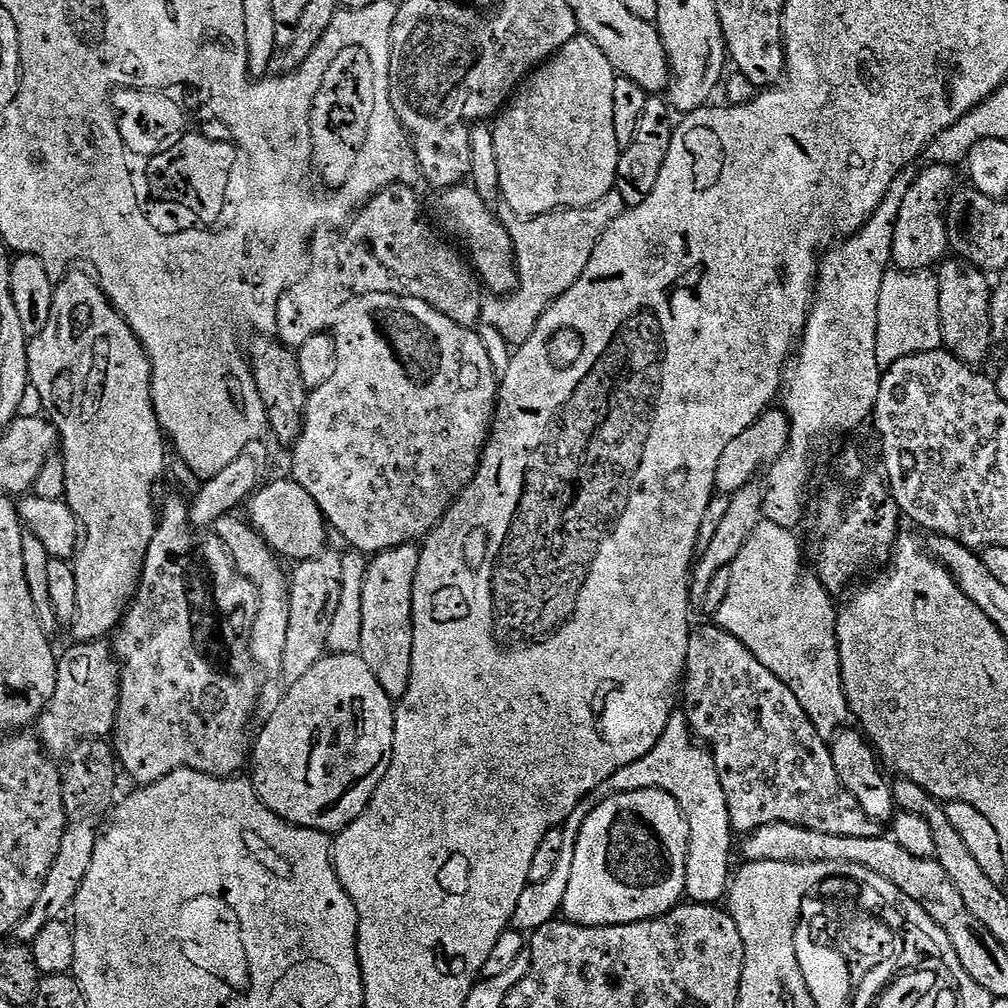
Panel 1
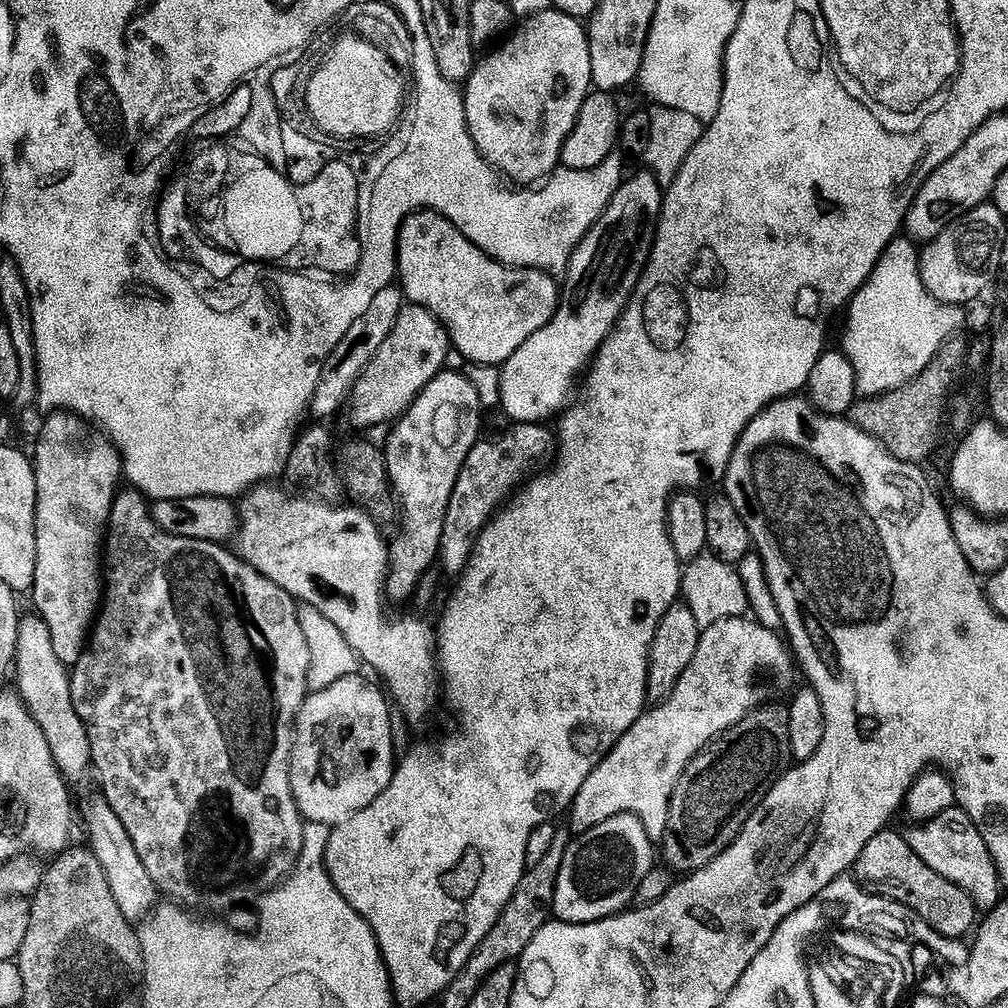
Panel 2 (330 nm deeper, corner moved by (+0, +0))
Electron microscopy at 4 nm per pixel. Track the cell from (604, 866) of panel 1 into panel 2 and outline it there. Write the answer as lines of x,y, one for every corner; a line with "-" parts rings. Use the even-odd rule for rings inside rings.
625,814
595,824
583,834
582,841
584,845
577,850
576,856
569,855
560,867
556,883
555,915
571,924
589,924
594,920
602,920
605,916
615,916
625,911
633,903
631,900
643,889
645,878
652,873
657,863
656,848
652,845
654,837
644,827
639,816

